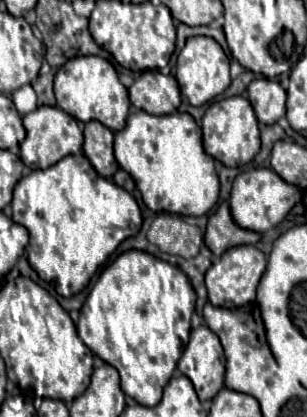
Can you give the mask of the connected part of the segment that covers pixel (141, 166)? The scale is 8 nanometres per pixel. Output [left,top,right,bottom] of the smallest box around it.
[115,111,219,217]

